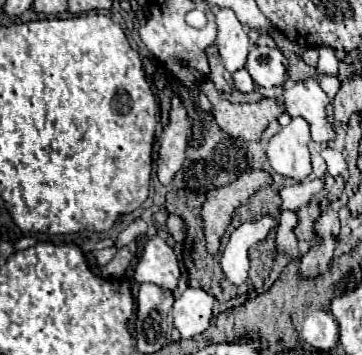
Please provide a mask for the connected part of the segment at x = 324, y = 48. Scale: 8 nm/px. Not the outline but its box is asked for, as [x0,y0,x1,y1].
[318,45,338,75]

